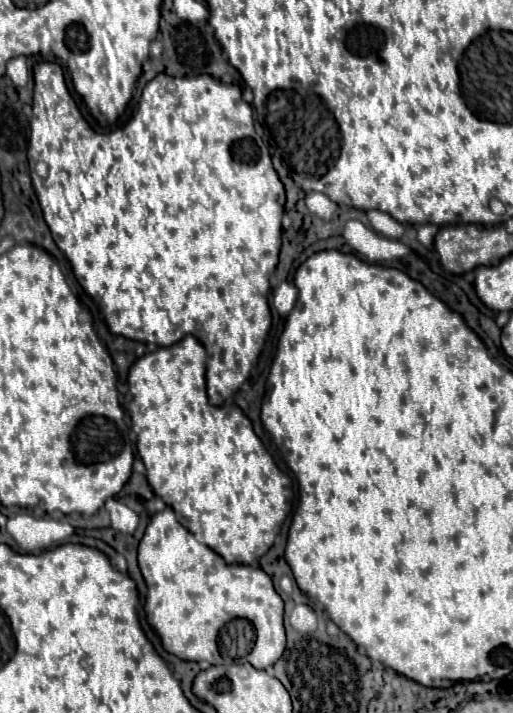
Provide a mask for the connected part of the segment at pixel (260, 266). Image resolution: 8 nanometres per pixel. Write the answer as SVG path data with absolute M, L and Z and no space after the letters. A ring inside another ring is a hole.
M57 62L35 64L33 78L35 78L35 94L33 94L31 140L29 140L27 156L29 156L33 188L37 192L45 222L51 230L55 244L69 258L79 284L101 306L101 312L103 312L107 326L111 328L113 334L121 334L125 338L133 338L133 340L141 340L141 342L151 342L157 346L171 346L189 334L193 334L199 342L203 342L203 346L207 350L209 402L213 406L221 406L249 378L251 368L255 366L259 352L265 344L267 332L271 328L269 270L273 274L277 260L279 260L281 218L285 212L283 182L279 180L279 176L273 168L267 144L255 132L253 110L241 98L241 88L237 84L225 84L225 82L213 78L211 74L201 74L201 76L193 76L193 78L173 78L167 74L157 74L143 88L135 116L123 128L117 128L107 134L99 134L83 118L75 100L73 100L73 108L71 108L71 94L65 86L65 76L63 76L63 70Z

